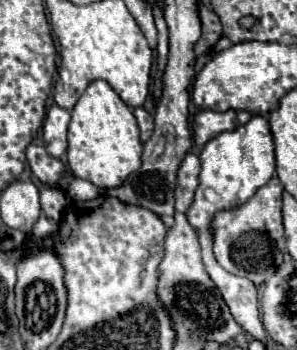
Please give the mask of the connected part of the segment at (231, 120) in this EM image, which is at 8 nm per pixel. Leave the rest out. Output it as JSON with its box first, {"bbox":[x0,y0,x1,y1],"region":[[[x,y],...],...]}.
{"bbox":[193,111,237,147],"region":[[[199,111],[193,119],[193,141],[197,147],[203,147],[213,135],[219,135],[221,131],[233,131],[237,127],[237,113],[235,111],[225,111],[225,113],[215,113],[215,111]]]}

